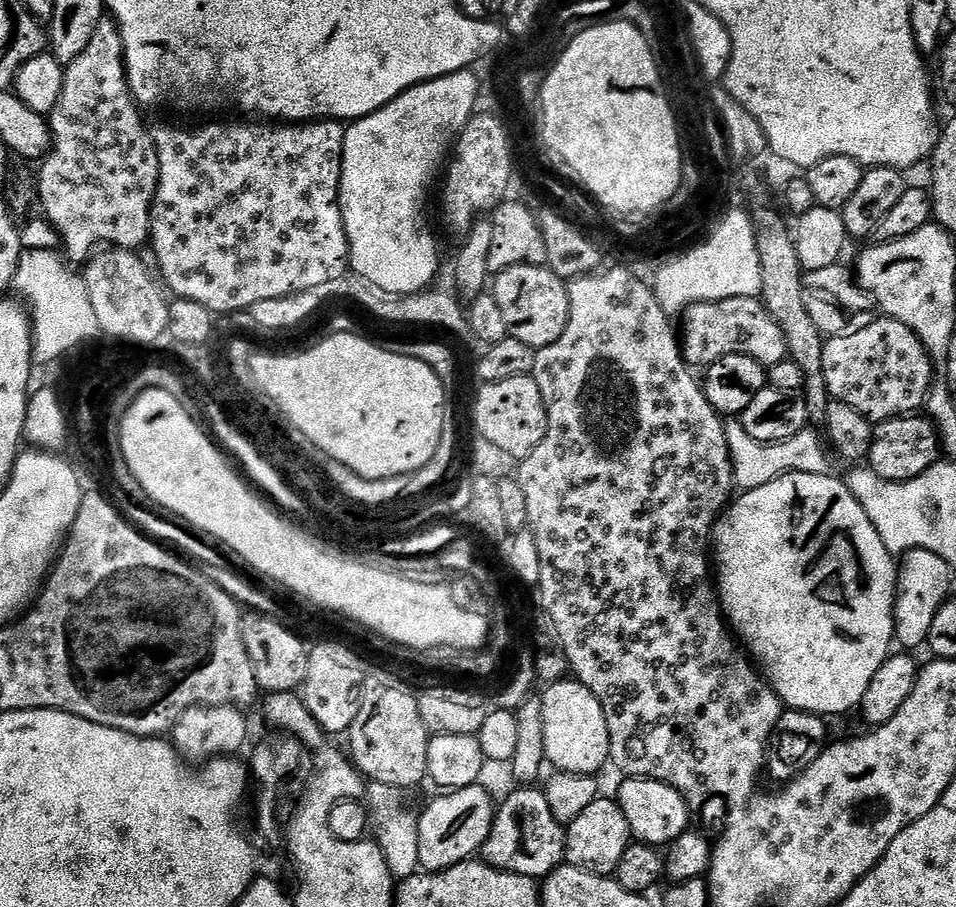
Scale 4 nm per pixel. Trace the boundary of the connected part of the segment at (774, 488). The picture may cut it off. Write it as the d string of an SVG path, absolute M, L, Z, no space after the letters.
M788 472L776 480L766 482L766 486L741 491L720 513L720 519L712 527L710 552L714 557L714 587L718 593L725 621L738 637L739 643L746 649L747 655L758 665L763 679L767 680L768 685L776 691L781 705L798 712L812 712L816 716L825 718L840 716L851 708L852 711L859 709L862 694L866 694L866 686L870 686L870 678L878 674L878 666L882 666L882 662L888 659L893 651L896 634L898 560L890 550L886 550L886 542L882 542L874 522L870 522L866 510L862 510L858 498L854 498L847 483L843 479L835 480L832 474Z

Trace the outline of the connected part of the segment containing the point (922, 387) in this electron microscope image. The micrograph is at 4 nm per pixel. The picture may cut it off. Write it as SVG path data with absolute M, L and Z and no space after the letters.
M887 318L876 319L866 330L858 330L858 334L827 337L822 350L822 371L831 399L854 406L858 414L873 422L919 413L925 407L934 379L932 357L914 330Z

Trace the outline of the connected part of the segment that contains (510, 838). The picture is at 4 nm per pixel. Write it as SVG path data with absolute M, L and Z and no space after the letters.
M536 786L515 789L496 810L496 819L482 849L482 858L498 870L543 878L566 860L566 828L550 814L550 804Z

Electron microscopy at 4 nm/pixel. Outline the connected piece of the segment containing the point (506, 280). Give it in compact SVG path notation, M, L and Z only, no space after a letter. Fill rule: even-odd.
M523 264L497 272L491 281L490 293L502 310L508 335L518 338L518 342L526 342L526 346L539 350L562 338L570 318L568 284L547 266Z

